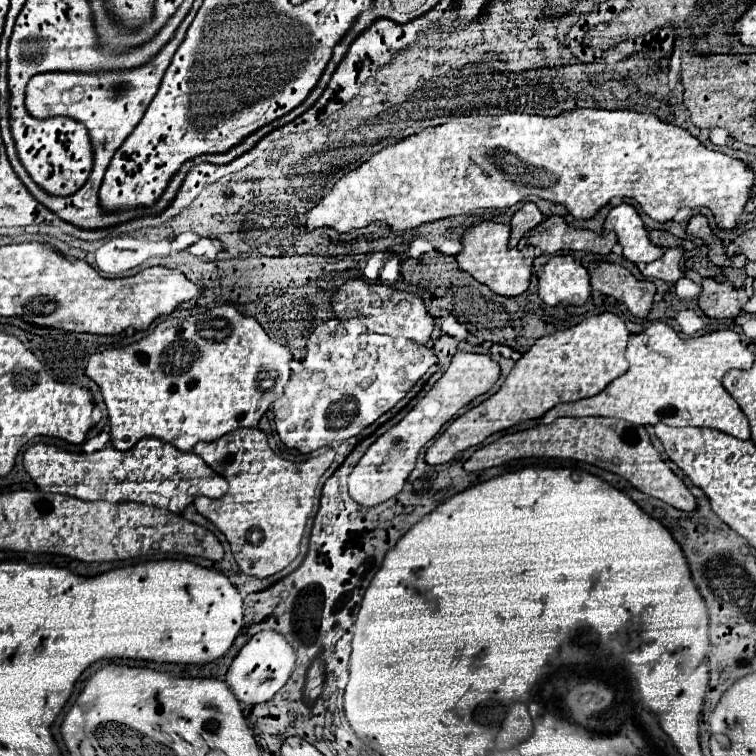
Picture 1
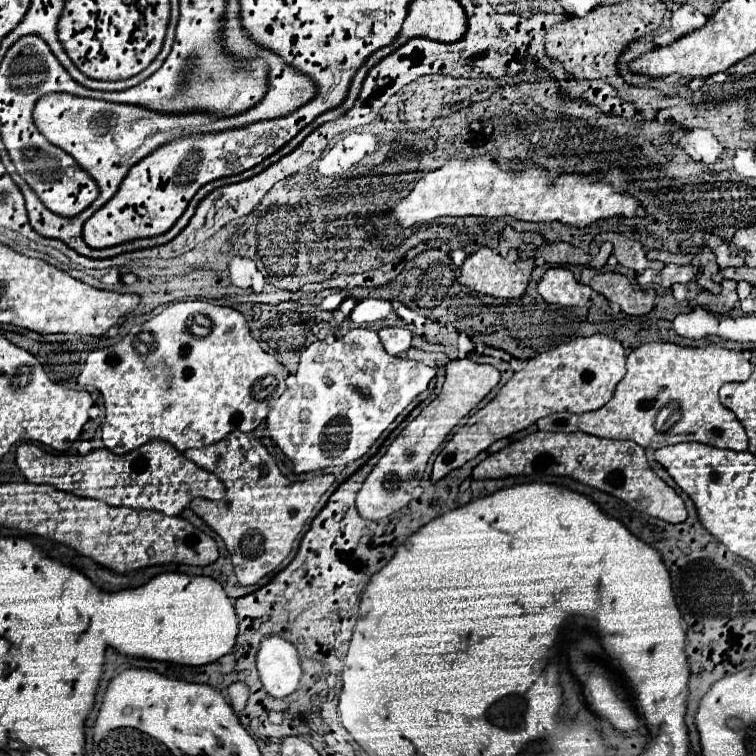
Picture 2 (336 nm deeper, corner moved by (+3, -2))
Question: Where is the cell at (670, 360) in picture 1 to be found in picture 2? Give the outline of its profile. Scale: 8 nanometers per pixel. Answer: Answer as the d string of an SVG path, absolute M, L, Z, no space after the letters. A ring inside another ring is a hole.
M649 342L629 352L627 356L627 374L617 384L613 398L599 410L587 414L551 414L537 422L543 432L585 432L599 438L617 438L617 440L633 440L643 448L661 448L677 442L703 442L715 448L746 451L748 437L741 422L733 416L729 408L725 408L717 392L725 382L743 382L751 376L753 366L743 358L743 352L727 350L717 344L709 344L705 348L683 348L677 344Z

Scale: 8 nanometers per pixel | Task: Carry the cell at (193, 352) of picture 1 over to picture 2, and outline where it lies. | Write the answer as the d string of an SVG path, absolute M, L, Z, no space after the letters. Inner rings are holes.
M187 300L187 302L177 302L167 306L161 314L153 316L151 320L147 320L145 324L135 326L121 342L101 348L101 350L93 350L85 362L83 372L79 374L79 384L91 384L95 386L103 398L105 398L105 424L103 424L103 444L115 452L115 454L127 454L135 448L139 448L141 444L149 442L149 440L165 440L169 444L173 444L179 452L185 452L189 448L201 448L201 446L209 446L219 442L221 438L225 438L229 432L233 430L241 430L241 432L253 432L265 418L267 412L271 408L271 404L283 394L285 390L285 368L281 362L277 362L273 356L269 356L261 344L251 336L249 324L243 318L241 312L237 312L235 308L229 306L217 306L209 300Z

